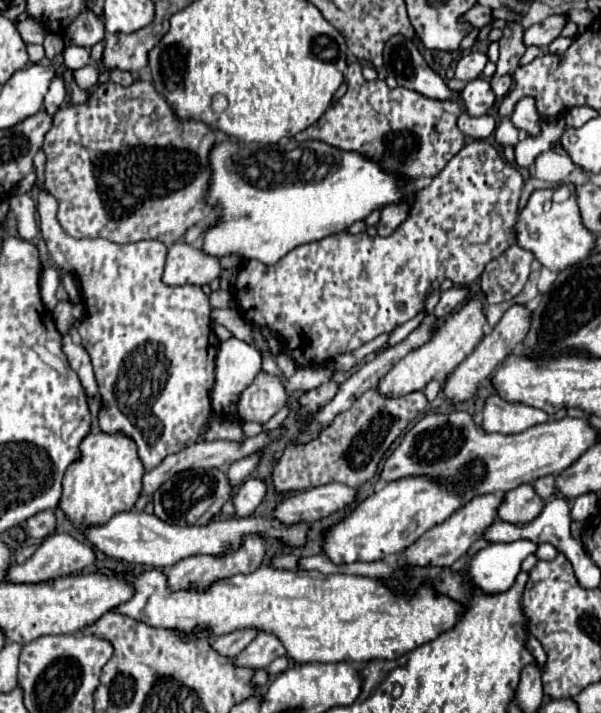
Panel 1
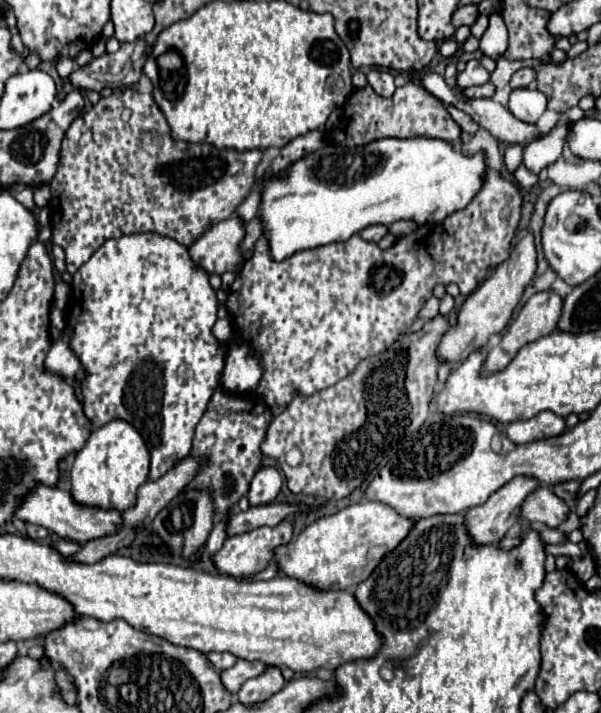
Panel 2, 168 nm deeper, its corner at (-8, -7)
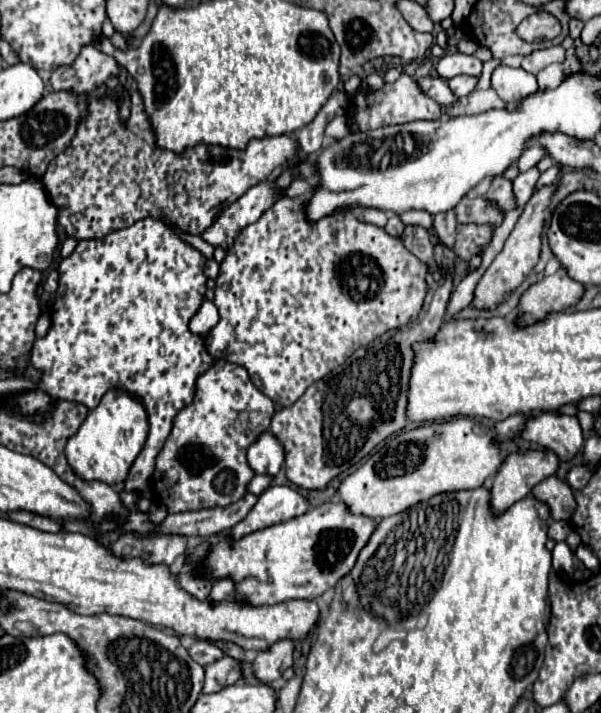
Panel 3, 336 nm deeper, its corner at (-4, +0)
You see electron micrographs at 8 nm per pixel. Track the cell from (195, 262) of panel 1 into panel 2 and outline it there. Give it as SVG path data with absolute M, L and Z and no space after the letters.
M238 217L220 221L210 231L206 231L194 245L188 247L196 267L206 273L222 275L226 271L240 271L240 241L244 237L244 223Z

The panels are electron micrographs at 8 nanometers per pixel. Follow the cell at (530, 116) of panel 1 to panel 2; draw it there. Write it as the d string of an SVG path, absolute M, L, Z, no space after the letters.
M514 89L510 93L508 109L514 117L520 117L520 121L532 121L536 123L540 115L546 111L546 95L538 89Z

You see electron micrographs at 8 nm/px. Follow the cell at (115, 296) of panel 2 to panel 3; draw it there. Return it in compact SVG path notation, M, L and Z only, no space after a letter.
M142 218L100 240L78 242L76 250L58 266L60 282L52 306L52 324L44 338L36 338L30 362L42 372L38 388L52 398L80 402L92 410L108 390L122 386L144 402L150 418L148 442L136 456L122 490L148 488L156 454L162 450L172 430L172 418L192 402L196 378L214 362L204 348L202 336L188 330L188 322L200 308L206 292L206 276L202 272L204 262L206 258L180 240L162 220Z

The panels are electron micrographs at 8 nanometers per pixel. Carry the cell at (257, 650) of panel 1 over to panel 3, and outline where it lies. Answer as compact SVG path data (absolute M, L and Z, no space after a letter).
M220 658L214 664L208 664L206 668L206 678L204 678L204 690L202 694L212 694L212 692L220 692L226 686L236 684L242 678L240 672L240 664L234 658Z

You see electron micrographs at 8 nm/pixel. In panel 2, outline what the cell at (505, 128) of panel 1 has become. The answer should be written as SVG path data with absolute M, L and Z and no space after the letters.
M508 143L506 145L504 163L506 163L508 171L514 171L522 163L522 151L524 151L524 145L520 145L520 143Z

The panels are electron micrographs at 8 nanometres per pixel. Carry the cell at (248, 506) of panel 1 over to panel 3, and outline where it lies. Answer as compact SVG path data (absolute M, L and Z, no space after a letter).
M264 430L248 448L248 464L256 474L278 474L284 464L284 448L270 430Z

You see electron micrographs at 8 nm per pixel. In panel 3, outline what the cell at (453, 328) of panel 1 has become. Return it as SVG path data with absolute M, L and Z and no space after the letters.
M550 184L550 186L542 186L540 190L536 190L532 194L532 198L524 206L524 212L520 214L514 230L510 232L510 236L504 244L504 250L494 258L494 262L490 264L490 268L484 272L482 280L478 282L476 292L474 292L474 302L472 302L474 308L494 308L510 292L514 292L518 288L518 284L522 284L524 276L530 274L530 270L536 266L538 256L540 256L540 234L544 228L546 210L548 210L548 204L556 190L558 190L558 184Z

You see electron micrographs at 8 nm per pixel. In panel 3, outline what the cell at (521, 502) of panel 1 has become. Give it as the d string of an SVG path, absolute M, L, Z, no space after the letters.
M550 476L542 480L532 494L550 506L550 514L554 520L568 520L576 510L576 500L572 488L560 480L558 476Z

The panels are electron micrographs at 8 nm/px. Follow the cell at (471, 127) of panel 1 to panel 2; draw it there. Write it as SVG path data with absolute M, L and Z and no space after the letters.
M448 107L448 113L450 113L452 119L460 125L462 131L466 131L466 133L470 133L470 135L474 135L474 133L478 131L478 123L474 123L464 111L460 111L460 109L456 109L456 107Z

